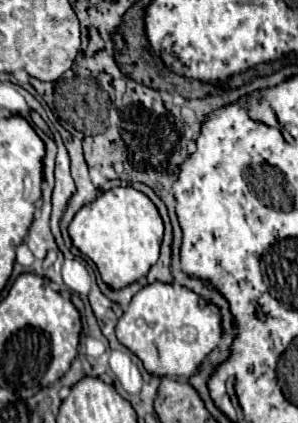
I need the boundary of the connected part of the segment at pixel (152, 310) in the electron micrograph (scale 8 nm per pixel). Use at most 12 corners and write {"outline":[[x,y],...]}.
{"outline":[[189,287],[139,289],[117,339],[151,377],[195,375],[223,337]]}

